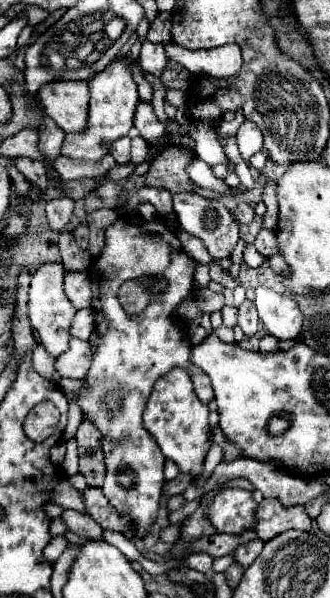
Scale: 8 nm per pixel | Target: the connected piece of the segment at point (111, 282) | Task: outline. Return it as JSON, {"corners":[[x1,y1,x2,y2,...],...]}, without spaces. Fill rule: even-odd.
{"corners":[[122,215,116,223,106,227,106,245,100,251,100,255,94,259,94,263,90,265,90,271,88,271,90,281,92,281,92,293,94,293,92,309,96,315,94,333,96,333,98,341,96,341,96,349,92,353,92,365,84,377,84,387,76,395,76,403,82,411,82,417,88,421,92,419,94,427,102,433,102,451,104,451,104,461,106,461,106,479,102,485,102,493,104,493,104,497,108,497,110,505,120,515,128,515,134,521,138,537,144,537,148,533,150,525,156,521,158,503,160,503,162,487,166,481,164,479,166,457,158,449,154,437,150,433,146,433,146,429,142,425,142,411,150,397,152,385,160,375,168,373,170,369,174,369,178,365,186,365,186,367,194,365,190,361,192,343,188,339,186,327,174,323,172,315,176,313,178,305,184,299,194,295,192,291,194,291,196,265,198,265,198,261,194,261,182,249,180,239,176,237,176,233,172,233,172,229,166,225,164,219,156,217,152,221,146,221,136,215],[128,279,140,279,140,281,164,279,166,287,162,293,156,293,156,297,148,303,148,307,142,313,128,317,116,297,120,285]]}

